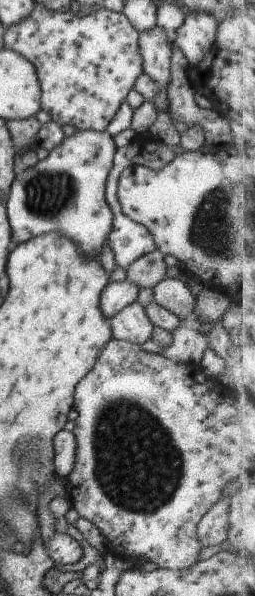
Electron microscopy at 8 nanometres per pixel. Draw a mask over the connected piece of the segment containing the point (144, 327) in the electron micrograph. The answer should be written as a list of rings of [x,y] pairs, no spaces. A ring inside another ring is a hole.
[[[136,301],[124,306],[109,323],[111,337],[130,344],[142,344],[150,339],[154,327],[148,322],[143,309]]]

